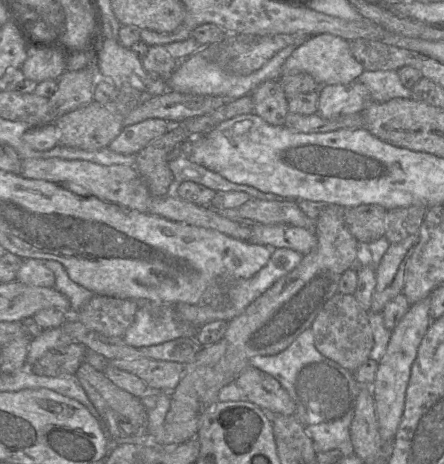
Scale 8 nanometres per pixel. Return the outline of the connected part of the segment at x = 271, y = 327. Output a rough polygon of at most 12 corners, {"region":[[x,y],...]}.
{"region":[[346,209],[314,249],[202,347],[155,445],[196,438],[219,391],[311,328],[358,263]]}

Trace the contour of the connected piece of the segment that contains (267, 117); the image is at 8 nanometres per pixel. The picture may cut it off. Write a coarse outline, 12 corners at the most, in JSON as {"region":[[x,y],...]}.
{"region":[[279,79],[250,93],[253,112],[283,126],[288,99]]}

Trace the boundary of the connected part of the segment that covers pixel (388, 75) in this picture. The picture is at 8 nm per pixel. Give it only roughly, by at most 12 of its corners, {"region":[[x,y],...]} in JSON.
{"region":[[364,70],[356,81],[371,101],[411,98],[397,71]]}

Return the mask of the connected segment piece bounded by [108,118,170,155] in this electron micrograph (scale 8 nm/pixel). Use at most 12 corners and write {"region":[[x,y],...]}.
{"region":[[150,118],[123,127],[108,148],[137,154],[170,123]]}

